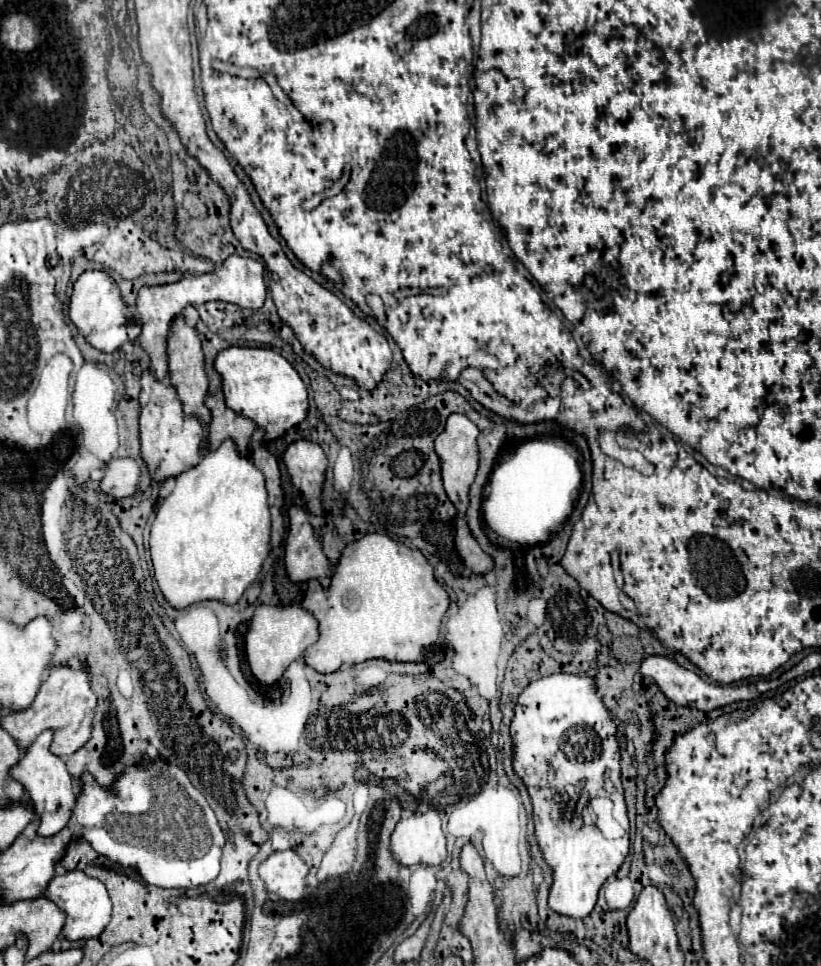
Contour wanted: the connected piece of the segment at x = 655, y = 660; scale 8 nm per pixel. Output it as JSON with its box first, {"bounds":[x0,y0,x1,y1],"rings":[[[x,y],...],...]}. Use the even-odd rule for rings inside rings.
{"bounds":[639,655,755,713],"rings":[[[651,655],[647,659],[643,659],[641,667],[639,667],[639,673],[643,677],[651,677],[657,687],[665,693],[665,697],[677,705],[683,705],[683,707],[695,707],[699,711],[705,711],[709,713],[711,709],[717,709],[717,707],[723,707],[723,705],[729,705],[733,701],[741,701],[741,699],[755,699],[755,689],[751,685],[743,685],[743,687],[733,687],[733,685],[713,685],[713,683],[707,683],[703,681],[697,673],[693,671],[687,671],[687,669],[681,669],[675,661],[667,659],[667,657],[657,657],[657,655]]]}

